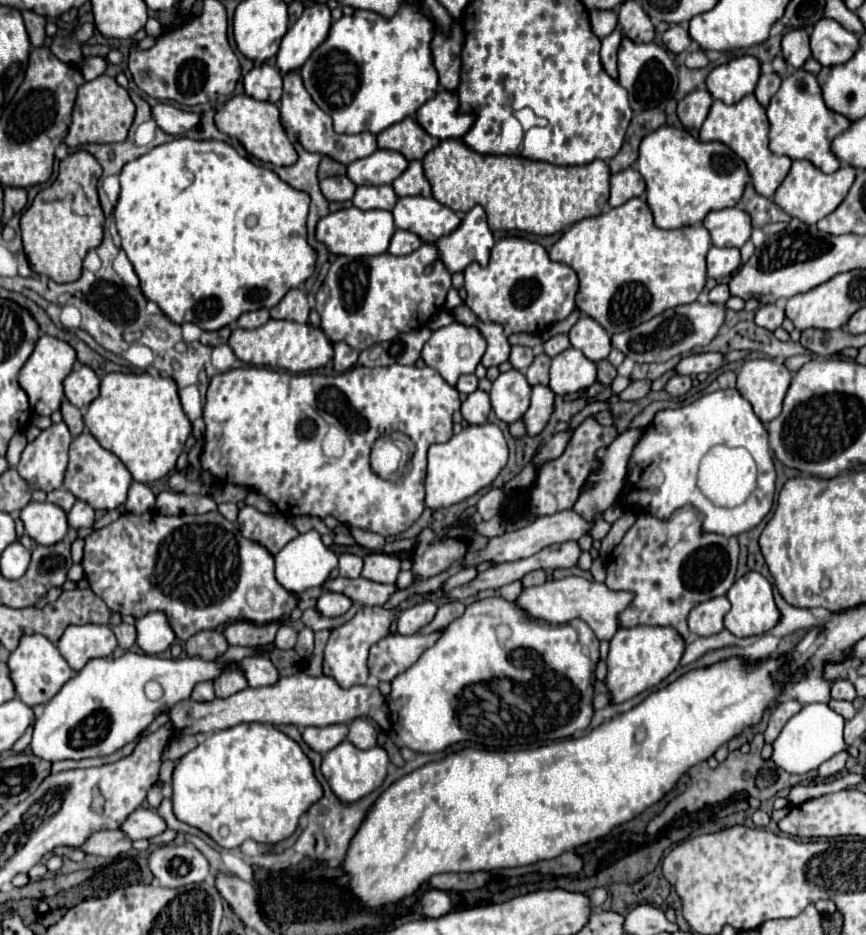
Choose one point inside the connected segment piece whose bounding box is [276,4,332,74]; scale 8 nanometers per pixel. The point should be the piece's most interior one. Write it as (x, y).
(310, 31)

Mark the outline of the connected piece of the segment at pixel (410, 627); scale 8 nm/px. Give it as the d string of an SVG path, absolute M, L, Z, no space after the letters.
M422 602L422 604L416 604L408 610L404 610L396 620L398 632L400 634L416 634L422 626L432 622L436 610L438 610L438 606L434 602Z

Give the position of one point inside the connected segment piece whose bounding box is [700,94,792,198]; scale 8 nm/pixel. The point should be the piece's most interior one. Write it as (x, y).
(743, 127)

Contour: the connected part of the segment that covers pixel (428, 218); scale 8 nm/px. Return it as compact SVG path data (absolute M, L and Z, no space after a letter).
M422 196L400 198L392 210L392 216L396 228L414 232L426 244L450 234L460 224L460 216L448 206L442 206L434 198Z

